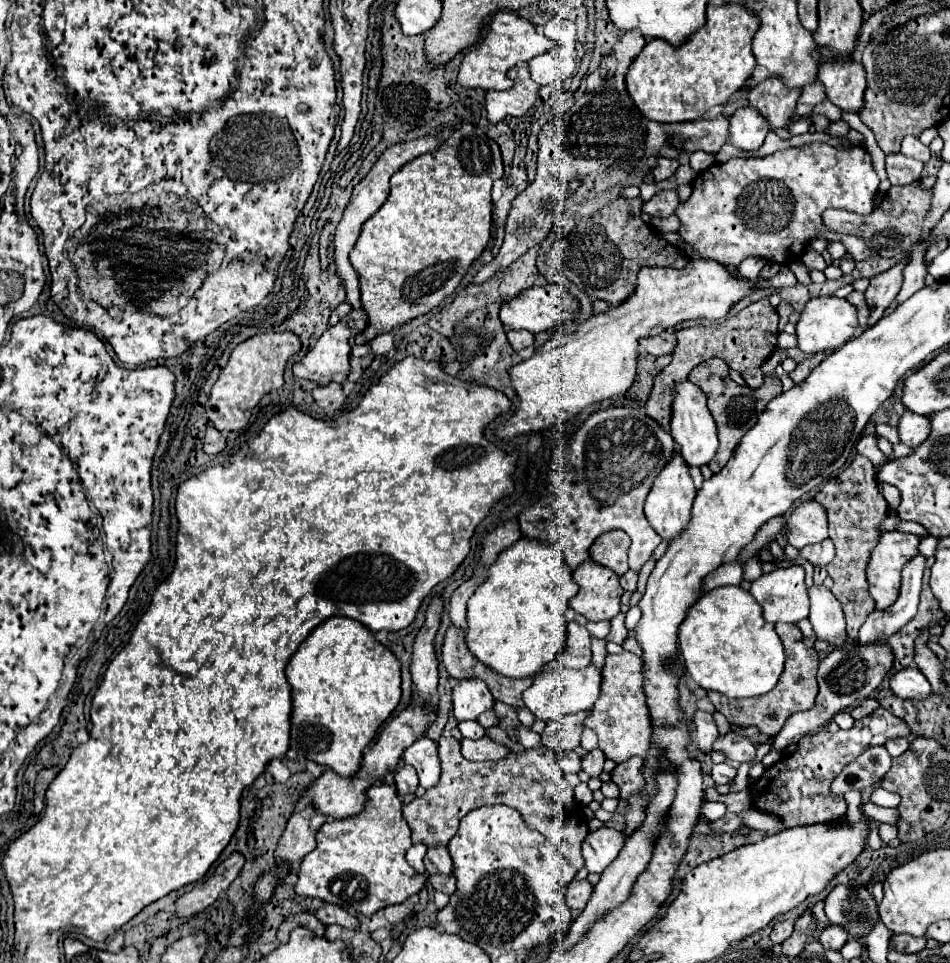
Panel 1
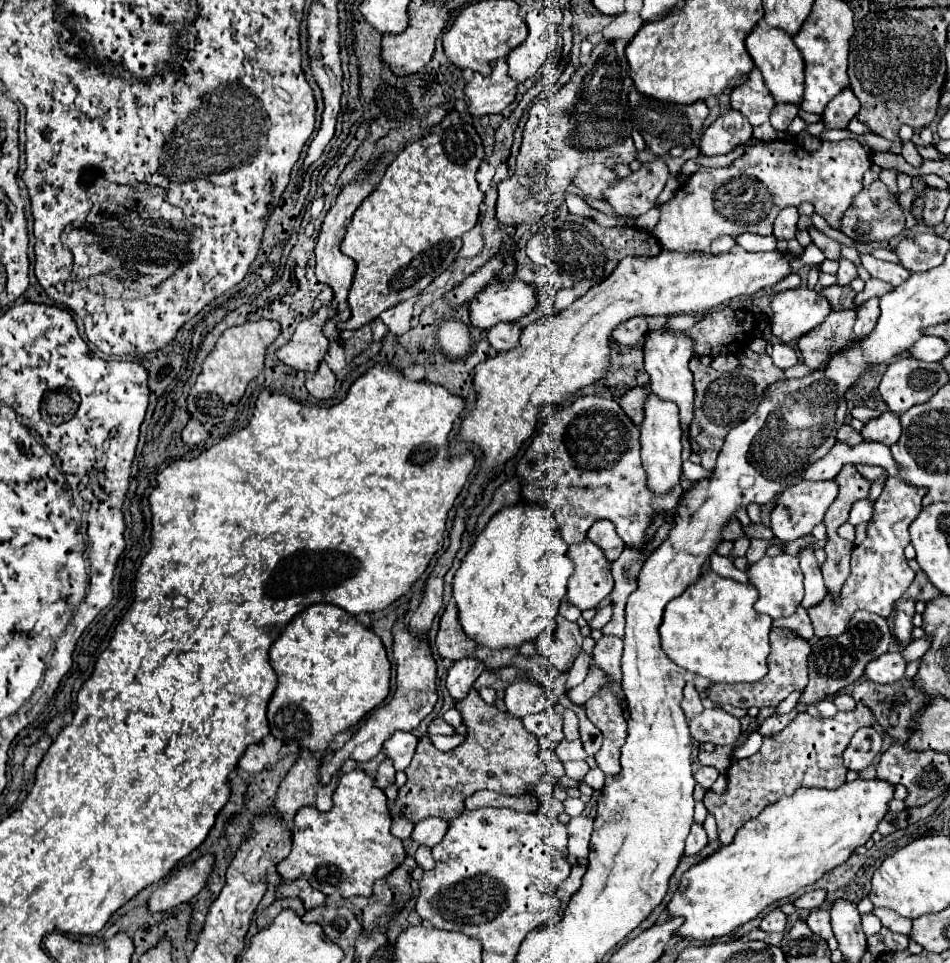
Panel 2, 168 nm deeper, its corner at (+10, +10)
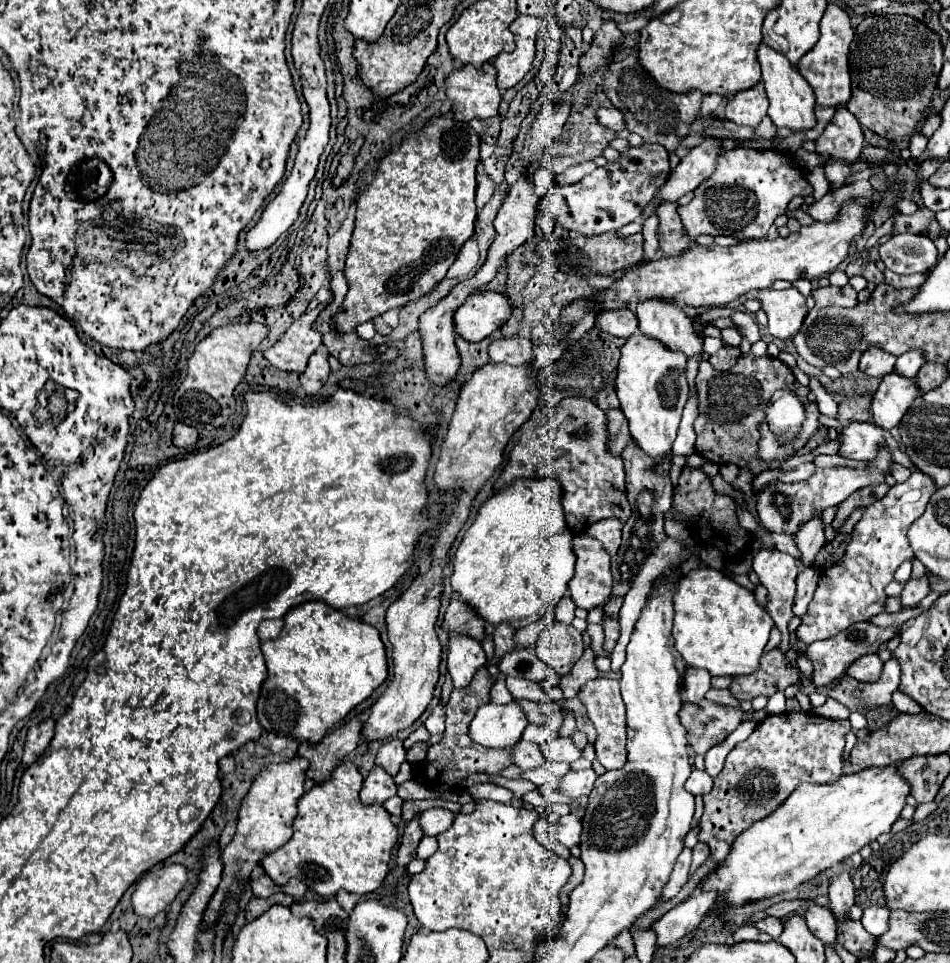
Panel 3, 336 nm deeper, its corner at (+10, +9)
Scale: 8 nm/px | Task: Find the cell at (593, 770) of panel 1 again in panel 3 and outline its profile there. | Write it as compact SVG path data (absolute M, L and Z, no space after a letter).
M556 738L544 746L540 746L542 754L546 760L556 760L556 762L574 762L582 756L582 750L570 740L570 738Z

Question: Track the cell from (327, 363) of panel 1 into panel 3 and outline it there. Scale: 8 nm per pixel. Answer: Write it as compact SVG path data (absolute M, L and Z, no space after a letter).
M306 312L286 330L286 334L264 352L264 358L276 366L278 370L286 372L302 372L306 370L308 358L322 346L320 332L314 330L316 312Z

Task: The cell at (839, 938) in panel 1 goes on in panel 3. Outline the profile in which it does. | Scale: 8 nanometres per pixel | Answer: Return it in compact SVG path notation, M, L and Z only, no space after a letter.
M810 904L804 918L806 918L812 934L818 936L824 944L836 942L836 922L834 922L832 912L828 908L818 906L818 904Z

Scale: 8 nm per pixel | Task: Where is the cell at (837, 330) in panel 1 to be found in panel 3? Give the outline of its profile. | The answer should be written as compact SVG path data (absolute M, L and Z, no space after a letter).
M796 288L760 290L756 298L762 302L762 310L768 314L770 334L782 340L792 340L808 314L806 298Z

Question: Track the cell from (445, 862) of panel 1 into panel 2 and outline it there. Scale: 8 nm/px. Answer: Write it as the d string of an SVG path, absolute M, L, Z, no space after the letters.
M426 817L424 821L418 821L418 823L414 825L412 837L414 837L420 845L432 847L434 843L438 843L438 841L446 835L446 829L448 829L446 819L440 819L440 817Z

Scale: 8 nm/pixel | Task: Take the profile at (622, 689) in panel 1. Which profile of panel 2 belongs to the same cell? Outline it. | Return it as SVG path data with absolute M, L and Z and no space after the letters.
M604 635L596 647L594 647L594 659L592 663L598 665L600 669L604 669L612 679L612 687L610 691L616 693L618 697L622 697L622 687L620 687L620 681L622 681L622 673L620 673L620 657L622 657L622 639L620 637L614 637L614 635Z

